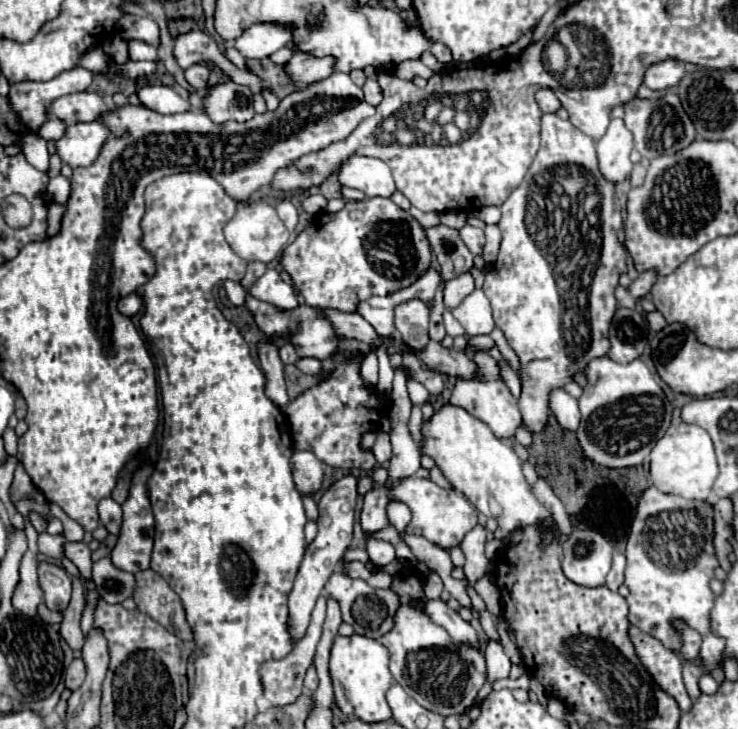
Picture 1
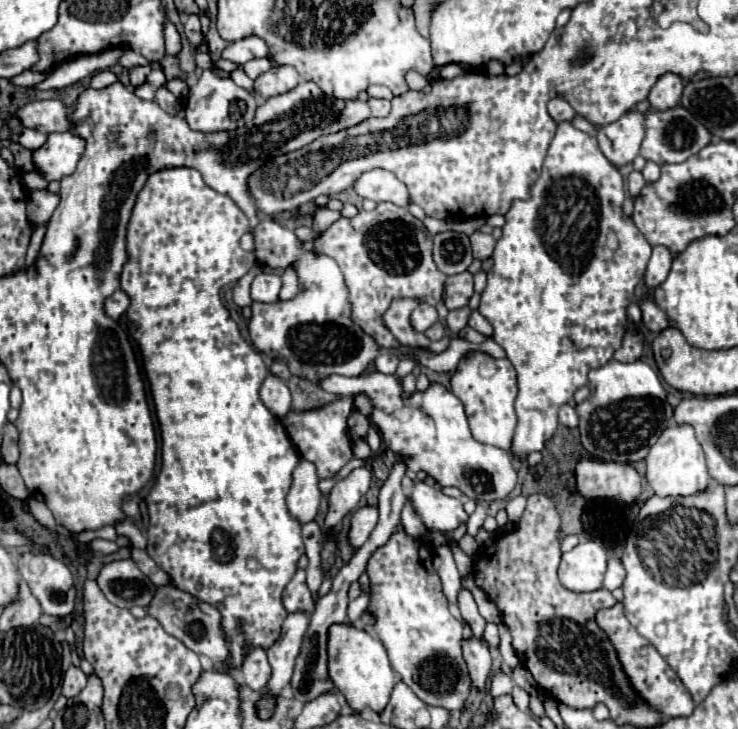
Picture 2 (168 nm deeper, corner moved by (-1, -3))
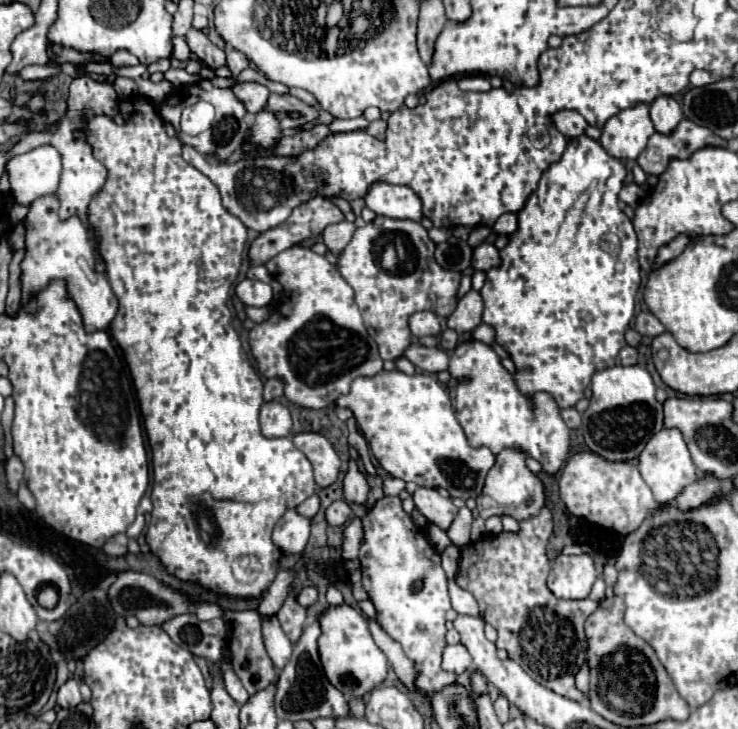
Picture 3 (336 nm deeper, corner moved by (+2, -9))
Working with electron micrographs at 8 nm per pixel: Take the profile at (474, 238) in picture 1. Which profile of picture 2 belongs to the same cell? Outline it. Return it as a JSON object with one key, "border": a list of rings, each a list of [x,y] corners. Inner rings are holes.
{"border":[[[474,232],[474,234],[470,236],[470,242],[472,242],[472,252],[474,252],[474,258],[484,260],[484,258],[490,258],[490,256],[492,256],[496,240],[494,240],[490,234]]]}

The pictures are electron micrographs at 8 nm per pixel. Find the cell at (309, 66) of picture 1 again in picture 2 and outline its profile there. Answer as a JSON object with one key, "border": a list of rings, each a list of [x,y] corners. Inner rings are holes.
{"border":[[[272,66],[266,74],[258,76],[254,86],[256,86],[256,98],[260,96],[262,100],[268,100],[272,96],[290,92],[300,84],[302,76],[296,72],[294,66]]]}

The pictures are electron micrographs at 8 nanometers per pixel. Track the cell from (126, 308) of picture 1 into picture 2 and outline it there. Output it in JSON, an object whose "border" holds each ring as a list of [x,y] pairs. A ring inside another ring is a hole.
{"border":[[[116,290],[114,296],[110,296],[110,300],[106,300],[106,314],[114,320],[118,320],[130,306],[130,298],[126,296],[126,292]]]}

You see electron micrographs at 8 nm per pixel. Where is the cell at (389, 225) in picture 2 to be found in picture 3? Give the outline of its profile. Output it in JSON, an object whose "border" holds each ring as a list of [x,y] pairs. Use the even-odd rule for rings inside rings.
{"border":[[[377,216],[367,226],[355,230],[351,242],[339,256],[339,272],[355,290],[355,302],[361,310],[363,322],[371,338],[379,344],[379,354],[383,360],[397,360],[413,342],[407,324],[411,314],[417,310],[429,310],[441,318],[449,318],[459,304],[457,290],[461,274],[443,272],[443,268],[435,262],[433,252],[435,242],[419,222]],[[389,244],[395,246],[399,260],[395,270],[381,268],[381,254]]]}

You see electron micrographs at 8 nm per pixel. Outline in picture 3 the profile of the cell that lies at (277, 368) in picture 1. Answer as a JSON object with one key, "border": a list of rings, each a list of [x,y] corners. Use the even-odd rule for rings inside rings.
{"border":[[[265,402],[261,408],[261,432],[265,438],[291,436],[293,422],[289,410],[281,402]]]}

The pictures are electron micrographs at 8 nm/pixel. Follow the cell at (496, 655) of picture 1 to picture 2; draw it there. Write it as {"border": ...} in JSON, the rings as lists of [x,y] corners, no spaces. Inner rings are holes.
{"border":[[[496,670],[490,678],[490,694],[496,698],[496,696],[502,696],[502,694],[510,694],[512,692],[512,678],[510,674],[502,672],[502,670]]]}

